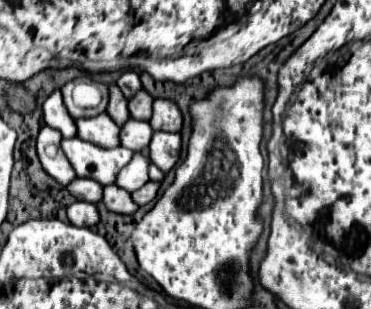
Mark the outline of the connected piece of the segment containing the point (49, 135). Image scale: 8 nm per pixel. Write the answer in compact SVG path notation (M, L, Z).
M45 125L37 137L37 153L39 153L43 169L55 181L59 181L63 187L67 187L73 179L77 179L77 173L73 171L71 163L67 161L63 149L61 149L61 139L63 137L59 131Z

